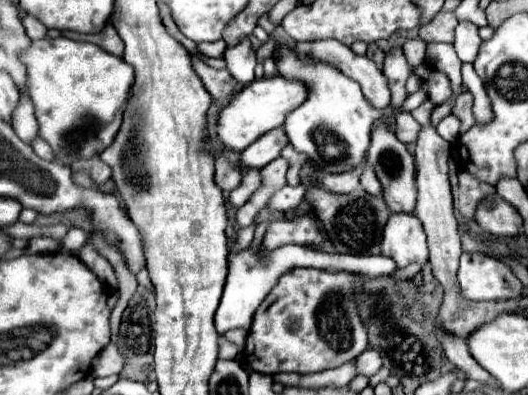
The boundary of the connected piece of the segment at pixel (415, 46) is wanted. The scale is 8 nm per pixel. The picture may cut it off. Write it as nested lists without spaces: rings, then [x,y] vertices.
[[[408,38],[406,44],[402,46],[402,52],[404,52],[404,56],[406,56],[410,68],[414,70],[418,64],[424,62],[424,56],[426,56],[426,42],[420,40],[420,38],[416,38],[416,40]]]

